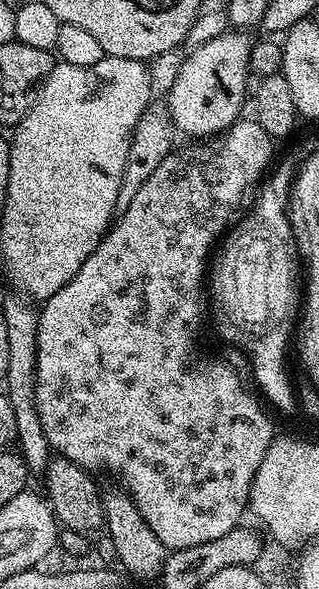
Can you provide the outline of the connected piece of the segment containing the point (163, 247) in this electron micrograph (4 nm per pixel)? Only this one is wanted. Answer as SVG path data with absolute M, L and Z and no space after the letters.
M241 117L231 123L227 131L185 143L188 143L185 147L177 146L171 151L162 161L162 165L158 165L158 169L154 169L154 173L146 177L146 185L138 189L138 194L135 195L134 201L130 201L130 206L119 212L118 218L101 238L94 253L90 253L90 257L82 261L82 269L78 269L78 273L74 273L70 282L62 285L62 289L58 289L54 297L43 300L39 308L36 346L36 408L38 417L42 417L42 433L46 433L49 448L57 456L76 463L89 473L109 471L110 474L117 475L121 483L119 486L134 501L134 505L138 505L146 525L154 529L154 537L158 537L158 541L162 541L162 545L169 552L205 544L206 541L223 537L241 526L243 519L240 518L243 517L244 511L246 515L250 507L248 498L252 482L258 473L258 465L262 465L262 457L266 457L266 449L270 449L274 438L271 419L273 416L266 410L257 392L251 386L244 387L243 377L230 364L223 363L220 359L211 359L210 356L204 355L203 349L200 348L200 326L206 323L206 299L202 294L206 283L204 262L211 251L213 254L225 232L245 214L246 208L253 202L273 162L274 140L270 133L266 133L266 129L262 129L262 125L256 123L255 118Z

